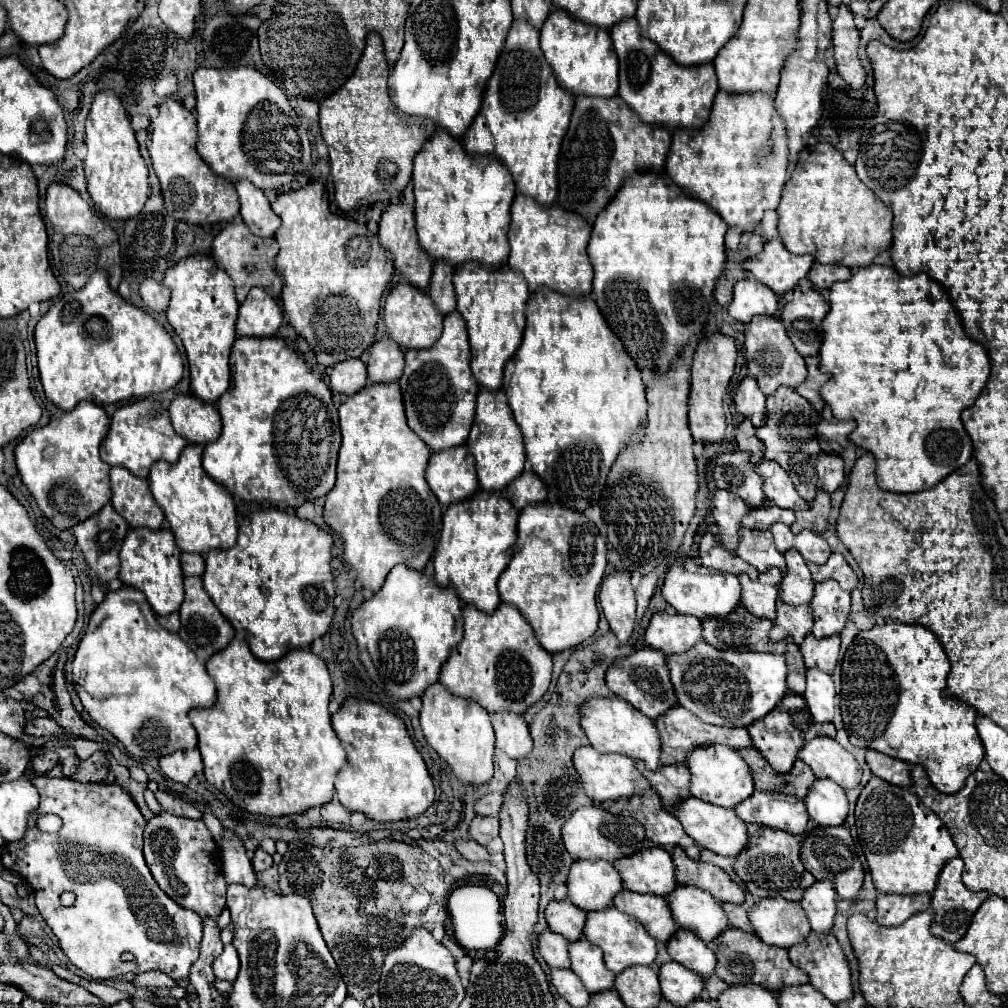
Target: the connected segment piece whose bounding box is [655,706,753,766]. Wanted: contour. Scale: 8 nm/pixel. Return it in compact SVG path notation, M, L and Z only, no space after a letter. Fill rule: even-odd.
M675 706L675 708L671 708L671 712L665 712L663 716L659 716L655 720L655 726L657 726L659 738L661 738L661 764L663 766L685 764L687 754L697 746L707 746L707 744L725 744L725 746L731 746L731 748L753 746L745 728L719 728L719 726L705 724L695 714L685 710L683 706Z

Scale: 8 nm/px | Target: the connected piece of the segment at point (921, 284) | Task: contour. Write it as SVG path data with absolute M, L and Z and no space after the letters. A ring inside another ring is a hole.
M871 264L859 268L851 280L835 282L831 286L829 304L831 310L823 320L819 368L831 374L831 378L819 394L835 418L851 418L857 422L849 440L875 456L879 488L897 494L929 490L967 464L973 446L961 424L961 412L969 408L985 388L989 356L979 342L967 338L947 292L927 274L901 276L893 266Z

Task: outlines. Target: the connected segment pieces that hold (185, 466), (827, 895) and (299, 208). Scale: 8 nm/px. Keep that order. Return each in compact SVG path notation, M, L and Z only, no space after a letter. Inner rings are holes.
M187 444L175 464L167 464L165 460L157 460L151 466L149 486L153 498L163 508L165 518L175 534L177 546L183 552L207 554L213 548L233 546L237 540L237 510L233 496L227 494L219 482L211 480L201 466L203 446Z
M819 880L807 888L807 892L803 892L801 906L805 908L811 928L819 934L821 940L825 940L837 912L837 892L831 880Z
M313 180L295 192L283 192L271 206L281 218L281 226L275 232L281 250L275 262L277 274L283 278L281 302L289 324L313 346L317 362L325 368L347 358L359 358L375 342L381 296L393 276L391 252L379 244L377 234L373 234L365 224L331 212L323 180Z

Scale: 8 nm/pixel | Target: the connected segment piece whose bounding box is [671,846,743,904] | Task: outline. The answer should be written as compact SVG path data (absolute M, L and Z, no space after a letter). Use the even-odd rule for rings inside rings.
M679 846L673 848L671 858L677 870L679 884L697 886L709 892L717 902L733 902L733 904L743 902L743 890L721 868L707 862L691 860Z

